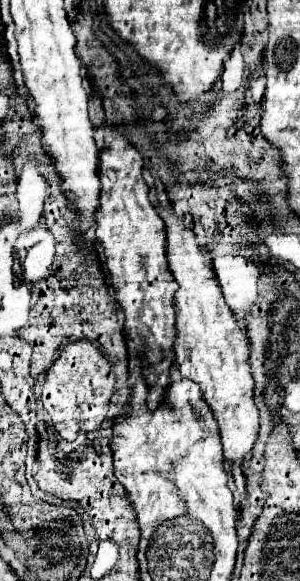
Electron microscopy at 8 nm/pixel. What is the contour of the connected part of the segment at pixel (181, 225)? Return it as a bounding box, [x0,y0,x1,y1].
[149,190,259,466]

